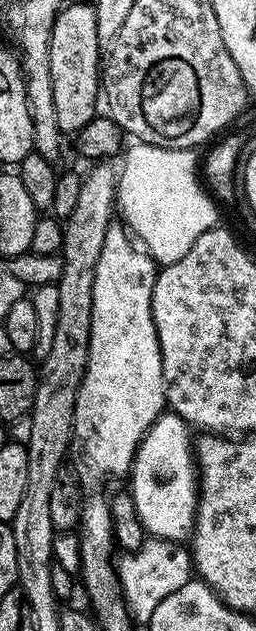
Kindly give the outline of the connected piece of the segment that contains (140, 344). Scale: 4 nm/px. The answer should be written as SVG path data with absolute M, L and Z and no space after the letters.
M111 224L108 235L104 235L104 247L100 251L100 263L96 263L96 283L92 287L92 335L88 343L88 367L84 371L84 379L80 383L80 391L76 395L76 411L74 412L72 445L75 450L78 448L78 454L74 457L72 468L77 473L78 482L81 483L83 490L98 489L105 481L110 481L113 477L125 478L134 465L134 456L144 439L144 435L150 430L152 423L156 423L156 419L162 416L164 410L167 408L164 367L162 366L160 345L158 343L158 336L156 335L156 325L152 319L152 291L158 278L158 271L159 266L156 264L154 258L145 249L135 244L131 234L121 224Z

